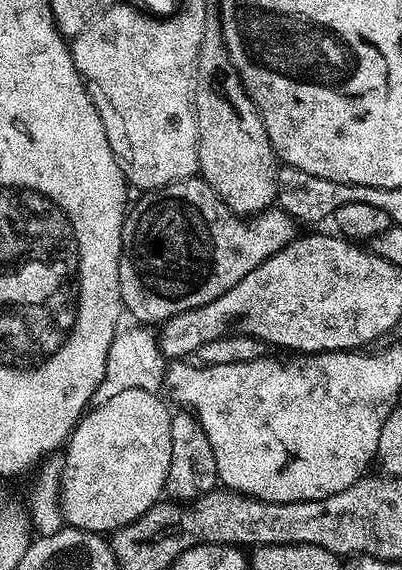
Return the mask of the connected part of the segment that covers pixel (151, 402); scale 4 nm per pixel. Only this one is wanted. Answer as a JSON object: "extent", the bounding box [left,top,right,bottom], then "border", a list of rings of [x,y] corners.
{"extent":[57,389,172,533],"border":[[[125,389],[125,393],[117,393],[117,397],[113,397],[113,401],[101,403],[92,406],[90,410],[84,414],[79,420],[79,424],[75,427],[70,439],[65,444],[65,452],[67,456],[62,456],[63,473],[61,482],[57,492],[57,506],[61,512],[61,519],[68,527],[76,527],[82,531],[94,531],[96,533],[114,533],[120,527],[129,525],[133,521],[137,521],[137,517],[141,517],[154,503],[160,502],[161,496],[164,494],[167,486],[167,474],[169,473],[169,461],[171,460],[171,446],[169,445],[169,425],[171,424],[172,408],[167,408],[165,404],[159,400],[160,396],[153,391],[145,389]]]}

